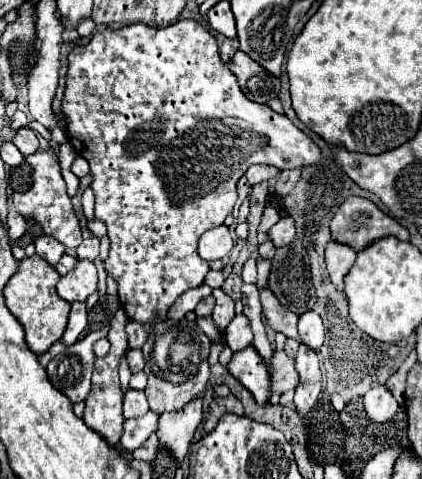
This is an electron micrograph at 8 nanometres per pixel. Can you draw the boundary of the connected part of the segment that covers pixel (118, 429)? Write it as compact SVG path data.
M120 309L114 319L112 319L112 331L108 333L108 341L110 341L110 353L106 357L98 357L96 359L96 365L94 365L94 375L92 375L92 391L88 393L86 397L86 409L84 409L84 415L82 419L88 423L88 427L92 427L94 431L98 431L112 447L116 447L120 443L120 437L122 437L122 423L124 423L124 417L122 417L122 389L120 389L120 379L118 379L118 363L120 363L120 357L124 355L126 347L128 347L128 339L126 339L126 323L128 323L128 317L124 313L124 309Z

